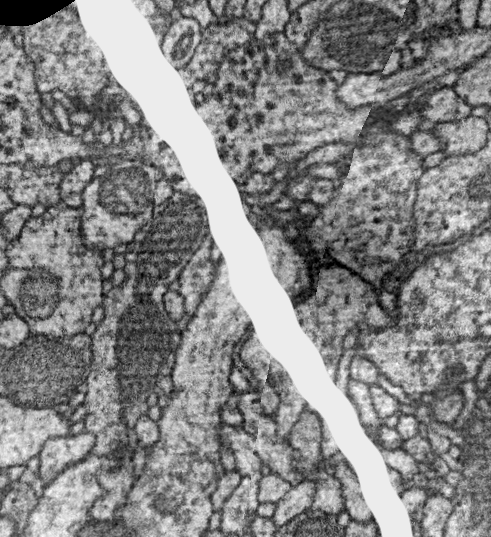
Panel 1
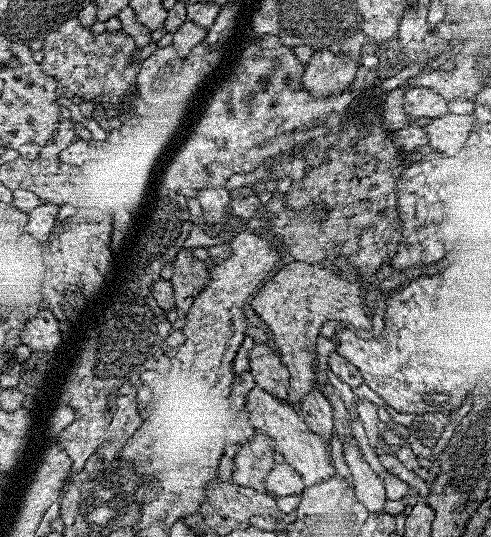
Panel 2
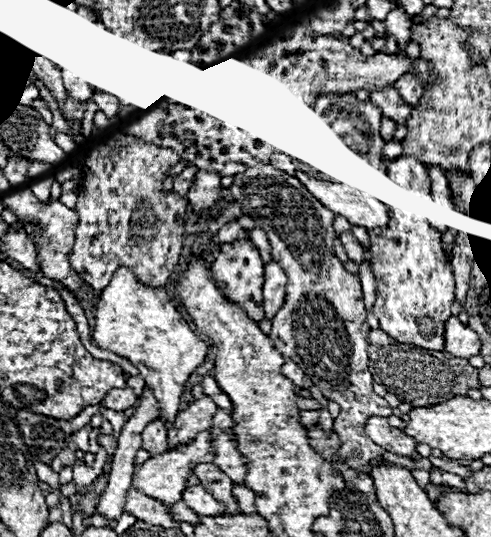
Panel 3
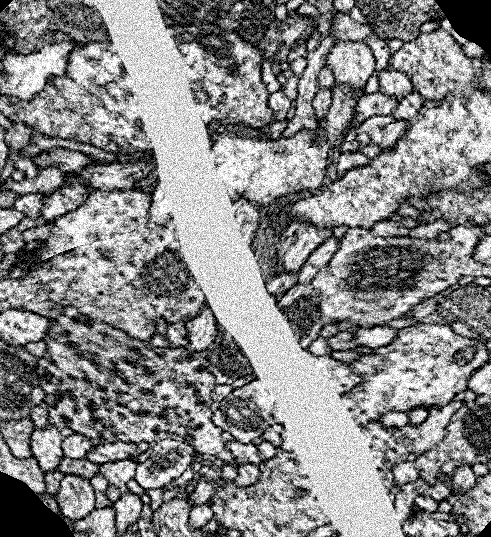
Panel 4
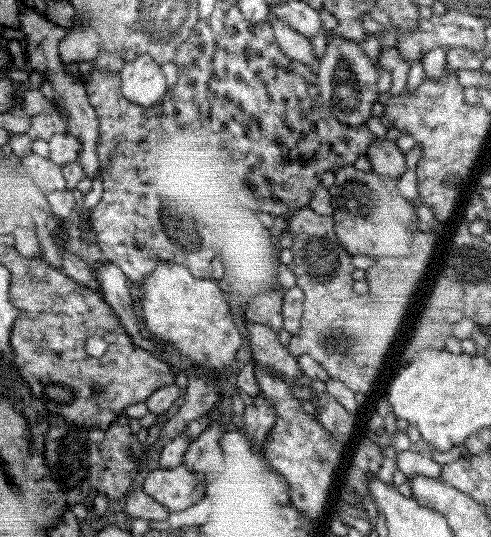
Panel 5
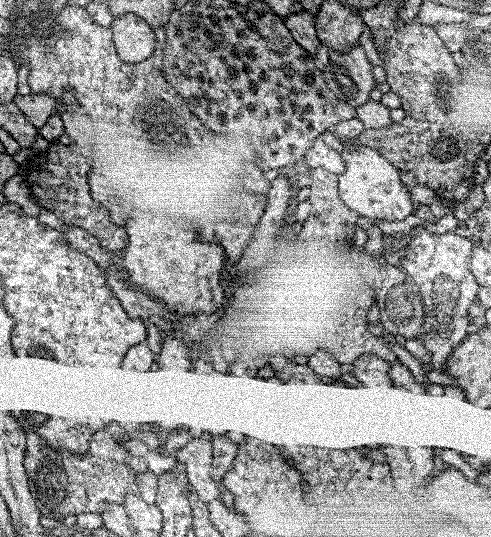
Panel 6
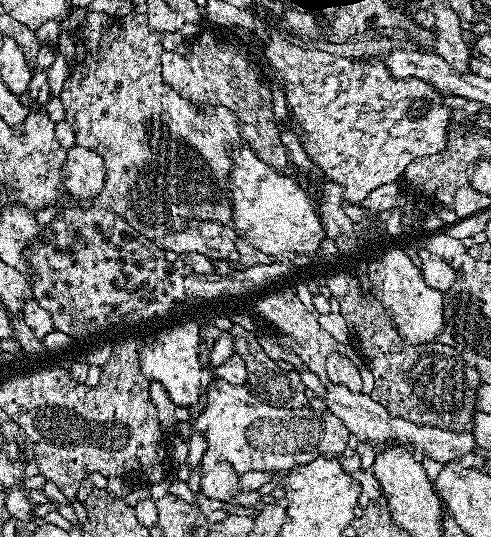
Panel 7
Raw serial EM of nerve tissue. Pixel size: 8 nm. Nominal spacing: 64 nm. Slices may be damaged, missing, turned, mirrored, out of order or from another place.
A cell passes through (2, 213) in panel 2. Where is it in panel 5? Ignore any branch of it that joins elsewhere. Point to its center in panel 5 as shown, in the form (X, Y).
(463, 257)

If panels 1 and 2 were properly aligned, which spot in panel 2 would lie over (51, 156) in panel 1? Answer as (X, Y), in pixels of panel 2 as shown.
(79, 158)

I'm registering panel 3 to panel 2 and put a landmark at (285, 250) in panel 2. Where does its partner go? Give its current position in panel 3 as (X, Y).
(165, 274)

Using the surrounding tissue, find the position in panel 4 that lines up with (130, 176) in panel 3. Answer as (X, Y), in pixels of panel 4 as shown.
(117, 287)

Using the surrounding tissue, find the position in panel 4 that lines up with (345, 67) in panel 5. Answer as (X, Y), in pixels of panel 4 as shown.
(162, 466)

